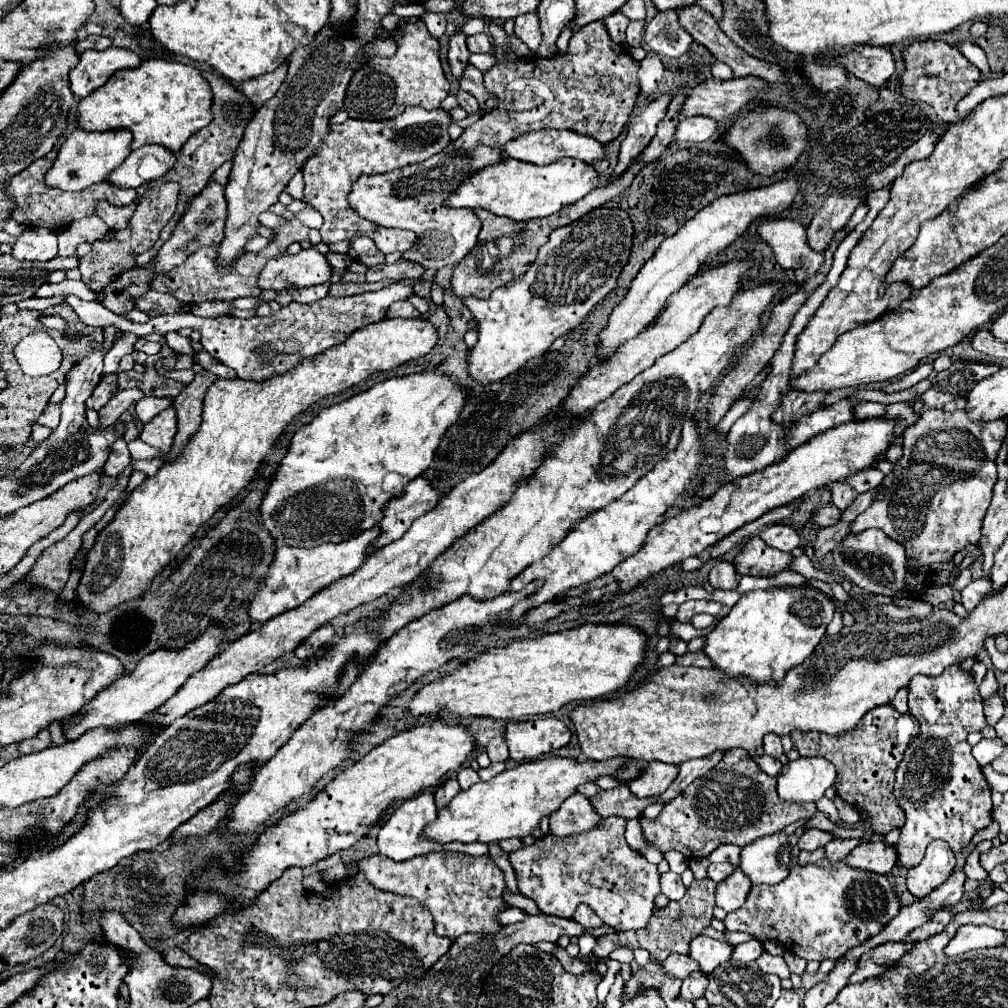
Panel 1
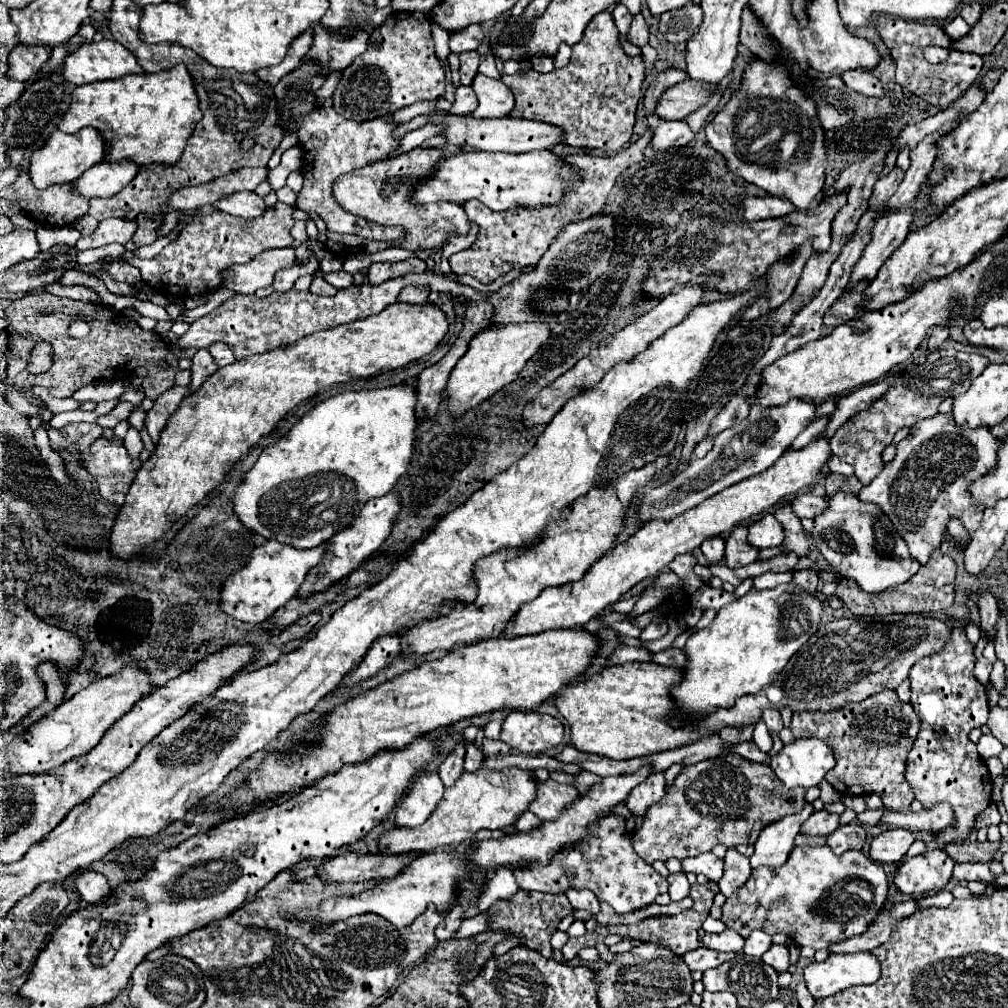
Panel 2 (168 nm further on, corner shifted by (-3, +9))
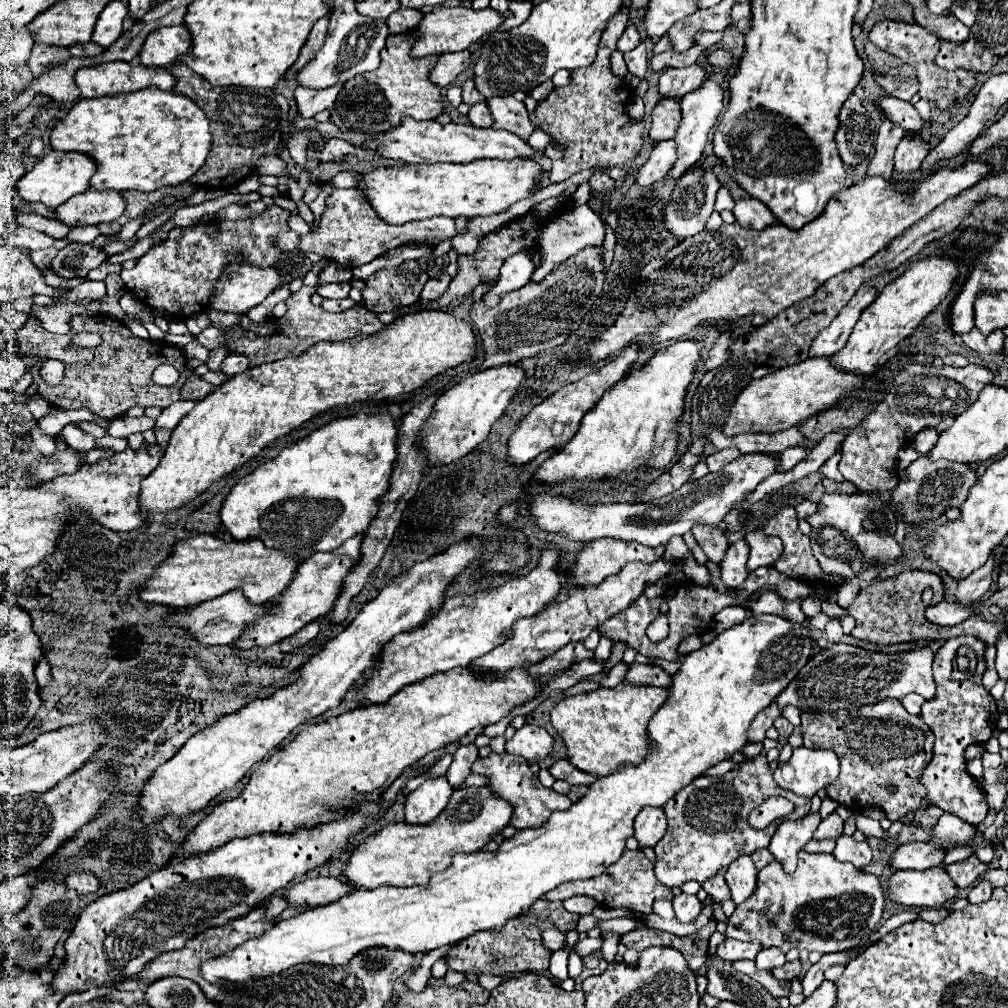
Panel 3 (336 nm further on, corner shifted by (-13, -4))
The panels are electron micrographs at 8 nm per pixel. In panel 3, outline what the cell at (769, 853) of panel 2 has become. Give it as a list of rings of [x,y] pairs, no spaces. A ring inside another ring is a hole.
[[[807,814],[801,820],[783,820],[777,826],[777,832],[771,838],[769,850],[773,852],[775,860],[779,860],[785,872],[793,872],[797,866],[797,852],[813,838],[817,824],[821,822],[819,814]]]

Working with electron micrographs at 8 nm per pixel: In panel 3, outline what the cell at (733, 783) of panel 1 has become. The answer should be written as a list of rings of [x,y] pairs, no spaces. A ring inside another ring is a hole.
[[[763,754],[747,760],[745,764],[735,766],[731,772],[723,776],[699,776],[693,784],[687,784],[665,804],[667,816],[667,834],[655,846],[657,862],[655,874],[657,880],[669,888],[681,886],[689,880],[705,882],[715,876],[719,868],[729,866],[741,854],[753,854],[757,848],[765,848],[771,842],[779,822],[774,822],[763,830],[755,830],[749,826],[747,816],[753,808],[757,808],[769,796],[785,796],[795,804],[795,810],[787,819],[797,820],[809,814],[811,800],[803,796],[793,796],[793,792],[785,792],[777,788],[773,780],[773,772],[769,770],[769,762]]]

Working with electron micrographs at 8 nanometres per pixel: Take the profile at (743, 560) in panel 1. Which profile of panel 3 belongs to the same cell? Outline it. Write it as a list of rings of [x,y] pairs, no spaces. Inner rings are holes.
[[[737,540],[733,544],[729,544],[723,560],[717,564],[721,570],[721,580],[727,588],[737,588],[745,582],[745,578],[749,576],[747,568],[745,568],[745,560],[749,556],[749,546],[745,544],[745,540]]]

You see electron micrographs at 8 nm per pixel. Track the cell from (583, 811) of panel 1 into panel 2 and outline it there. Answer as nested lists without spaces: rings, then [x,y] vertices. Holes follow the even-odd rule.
[[[549,779],[549,781],[545,781],[545,783],[541,783],[541,781],[537,781],[537,797],[535,797],[535,803],[531,803],[531,811],[539,817],[539,819],[543,819],[543,821],[555,821],[571,803],[575,803],[579,799],[579,791],[573,787],[573,785],[559,785],[559,783],[555,783],[553,779]]]

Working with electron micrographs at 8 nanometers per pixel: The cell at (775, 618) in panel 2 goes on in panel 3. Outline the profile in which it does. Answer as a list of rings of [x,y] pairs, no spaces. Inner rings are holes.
[[[779,616],[747,618],[743,624],[721,632],[711,644],[683,656],[681,668],[675,672],[669,686],[669,696],[665,704],[649,720],[649,754],[641,764],[621,764],[613,774],[597,778],[589,786],[587,794],[575,804],[571,804],[569,810],[553,812],[549,820],[539,828],[519,830],[515,836],[503,840],[503,844],[495,852],[479,850],[471,854],[457,854],[457,858],[453,858],[453,864],[445,872],[435,872],[431,876],[431,882],[427,886],[355,890],[331,904],[309,908],[289,920],[279,920],[263,936],[251,938],[233,948],[231,952],[205,960],[205,964],[201,964],[201,976],[211,984],[247,984],[251,980],[277,976],[305,962],[345,966],[353,956],[373,946],[419,954],[447,944],[455,944],[481,930],[499,932],[507,924],[507,920],[527,912],[535,900],[545,896],[545,892],[569,880],[595,878],[605,872],[605,868],[615,864],[625,850],[627,838],[633,836],[635,816],[645,806],[661,808],[669,798],[673,798],[691,780],[699,778],[707,768],[737,754],[747,742],[747,730],[757,712],[767,708],[789,686],[789,682],[811,658],[811,652],[813,642],[805,624],[793,624],[789,620],[781,620]]]

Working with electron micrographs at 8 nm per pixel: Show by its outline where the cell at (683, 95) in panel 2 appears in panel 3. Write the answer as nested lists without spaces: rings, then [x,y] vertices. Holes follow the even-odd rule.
[[[663,98],[663,100],[659,100],[659,104],[651,110],[649,138],[653,142],[671,140],[673,132],[677,130],[677,120],[681,120],[679,102],[675,98]]]

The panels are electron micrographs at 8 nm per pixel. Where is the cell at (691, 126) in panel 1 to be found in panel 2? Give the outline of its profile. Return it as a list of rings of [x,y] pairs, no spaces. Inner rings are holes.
[[[661,119],[653,129],[653,141],[651,145],[657,151],[667,151],[669,147],[681,147],[687,145],[695,133],[691,131],[687,121],[667,121]]]

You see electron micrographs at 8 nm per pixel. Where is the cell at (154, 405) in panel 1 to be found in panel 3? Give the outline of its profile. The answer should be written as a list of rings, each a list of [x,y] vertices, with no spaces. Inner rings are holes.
[[[65,426],[57,436],[57,440],[63,440],[69,448],[75,448],[79,452],[87,452],[87,450],[93,450],[95,448],[95,438],[85,434],[79,426]]]

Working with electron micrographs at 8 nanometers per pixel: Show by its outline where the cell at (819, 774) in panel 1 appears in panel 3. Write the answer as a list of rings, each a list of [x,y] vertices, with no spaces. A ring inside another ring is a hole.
[[[799,746],[793,748],[791,758],[781,762],[773,774],[781,788],[791,790],[797,796],[813,798],[837,778],[839,760],[833,750],[809,750]]]

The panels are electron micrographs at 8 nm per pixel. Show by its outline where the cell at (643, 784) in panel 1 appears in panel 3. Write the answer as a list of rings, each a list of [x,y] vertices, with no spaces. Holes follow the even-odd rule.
[[[643,808],[635,818],[635,838],[639,848],[653,848],[667,830],[665,812],[661,808]]]

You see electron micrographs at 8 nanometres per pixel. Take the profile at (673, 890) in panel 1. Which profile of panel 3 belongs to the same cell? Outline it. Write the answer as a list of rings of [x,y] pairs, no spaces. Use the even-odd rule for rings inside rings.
[[[679,894],[673,898],[673,908],[677,914],[677,920],[681,922],[691,922],[699,916],[699,912],[703,910],[703,904],[697,900],[697,896],[691,894]]]

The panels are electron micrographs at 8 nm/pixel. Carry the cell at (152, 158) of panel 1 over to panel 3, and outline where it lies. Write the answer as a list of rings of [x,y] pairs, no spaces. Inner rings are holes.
[[[89,188],[87,192],[71,196],[65,204],[61,204],[55,210],[55,220],[59,220],[69,228],[75,228],[117,220],[121,212],[123,212],[121,194],[93,192],[93,188]]]

